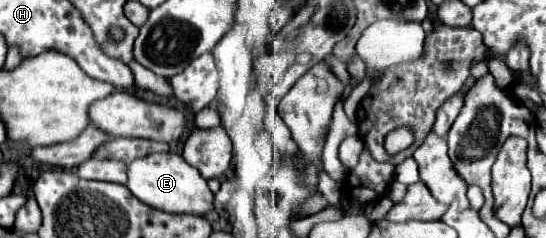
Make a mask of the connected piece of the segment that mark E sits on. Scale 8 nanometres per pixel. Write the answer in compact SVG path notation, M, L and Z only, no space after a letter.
M174 152L148 154L128 164L128 184L126 186L138 200L150 204L152 208L162 208L174 214L190 212L190 214L200 214L200 216L210 212L212 192L206 180L198 172L198 168L190 166L180 154L174 154Z

